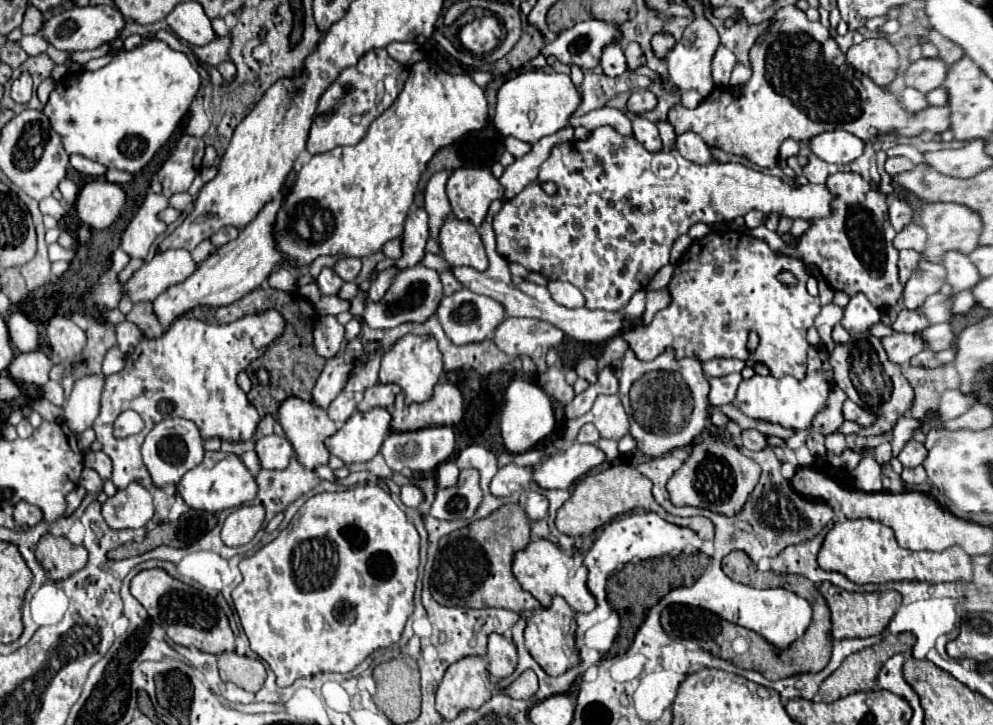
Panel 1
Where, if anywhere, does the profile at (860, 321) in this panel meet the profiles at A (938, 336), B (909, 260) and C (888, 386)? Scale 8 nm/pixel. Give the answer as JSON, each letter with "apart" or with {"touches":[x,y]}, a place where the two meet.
{"A":"apart","B":"apart","C":{"touches":[860,333]}}

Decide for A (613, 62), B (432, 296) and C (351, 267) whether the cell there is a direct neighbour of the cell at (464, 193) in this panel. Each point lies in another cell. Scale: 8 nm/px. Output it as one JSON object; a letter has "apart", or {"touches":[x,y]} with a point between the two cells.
{"A":"apart","B":"apart","C":"apart"}

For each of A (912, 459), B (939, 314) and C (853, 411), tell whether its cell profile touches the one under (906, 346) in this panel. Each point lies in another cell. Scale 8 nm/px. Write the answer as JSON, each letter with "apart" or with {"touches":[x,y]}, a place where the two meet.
{"A":"apart","B":"apart","C":"apart"}

